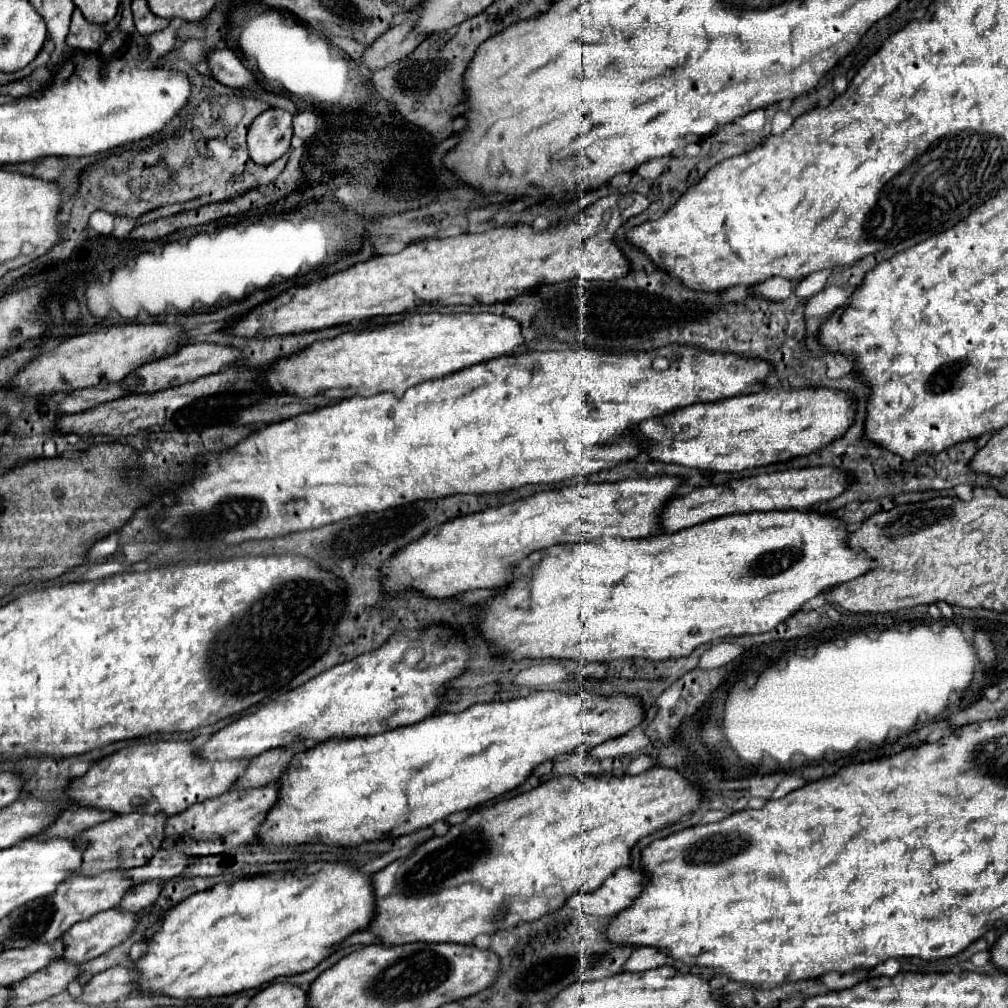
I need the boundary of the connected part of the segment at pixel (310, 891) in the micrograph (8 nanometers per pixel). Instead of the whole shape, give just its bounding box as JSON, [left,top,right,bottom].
[132,863,374,999]

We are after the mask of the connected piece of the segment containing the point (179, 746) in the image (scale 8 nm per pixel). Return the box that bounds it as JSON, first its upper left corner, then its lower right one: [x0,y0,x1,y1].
[66,741,248,815]

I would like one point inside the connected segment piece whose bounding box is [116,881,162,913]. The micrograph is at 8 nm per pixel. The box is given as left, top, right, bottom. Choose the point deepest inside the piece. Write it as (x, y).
(137, 898)

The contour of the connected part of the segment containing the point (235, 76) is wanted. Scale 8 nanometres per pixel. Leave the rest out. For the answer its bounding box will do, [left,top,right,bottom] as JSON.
[208,47,254,89]

